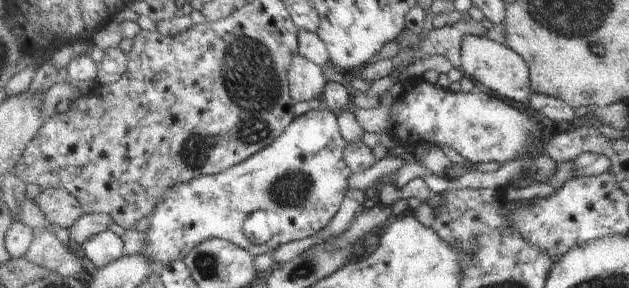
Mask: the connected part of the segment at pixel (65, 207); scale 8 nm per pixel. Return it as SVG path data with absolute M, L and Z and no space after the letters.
M44 189L35 201L50 222L68 230L85 214L81 202L66 189Z

